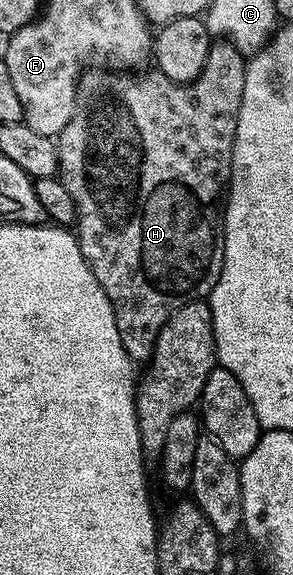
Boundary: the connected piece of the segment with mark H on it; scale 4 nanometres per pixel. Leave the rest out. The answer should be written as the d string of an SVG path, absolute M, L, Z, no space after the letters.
M230 42L223 43L213 43L202 74L198 74L198 78L190 84L175 84L170 78L166 78L166 74L158 70L141 71L139 74L133 74L128 70L120 70L120 73L85 71L78 85L76 113L58 137L58 158L60 159L58 176L63 180L66 190L70 190L70 198L74 198L76 207L74 235L80 241L80 249L94 278L98 278L104 293L112 299L114 318L118 322L118 338L122 338L122 346L133 362L151 360L152 348L156 344L164 323L189 300L207 297L216 285L216 279L219 278L222 270L224 261L222 201L225 199L232 175L232 147L236 137L238 114L242 106L246 67L245 56Z

